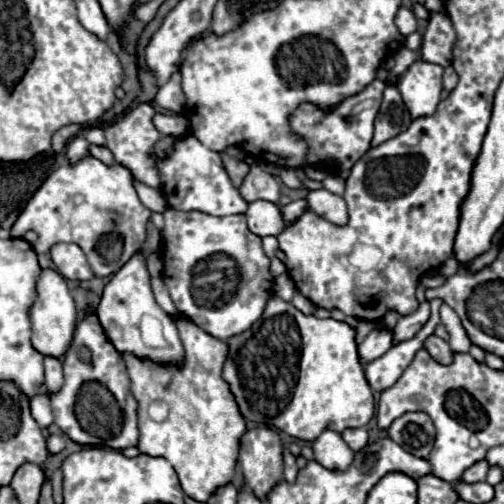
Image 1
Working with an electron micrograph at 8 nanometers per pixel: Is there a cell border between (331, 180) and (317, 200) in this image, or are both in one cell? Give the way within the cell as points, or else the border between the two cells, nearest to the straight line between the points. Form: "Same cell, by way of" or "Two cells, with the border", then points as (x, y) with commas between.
Two cells, with the border (324, 188), (326, 188), (328, 191), (331, 191), (332, 193), (335, 193), (336, 195), (343, 196)

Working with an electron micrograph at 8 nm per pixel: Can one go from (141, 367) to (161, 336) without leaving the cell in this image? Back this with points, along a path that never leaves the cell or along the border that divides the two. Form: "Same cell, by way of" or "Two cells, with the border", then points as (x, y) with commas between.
Two cells, with the border (121, 354), (130, 352), (137, 354), (138, 357), (147, 357), (157, 362), (170, 362), (176, 365), (183, 362), (184, 348), (182, 340), (171, 316)

